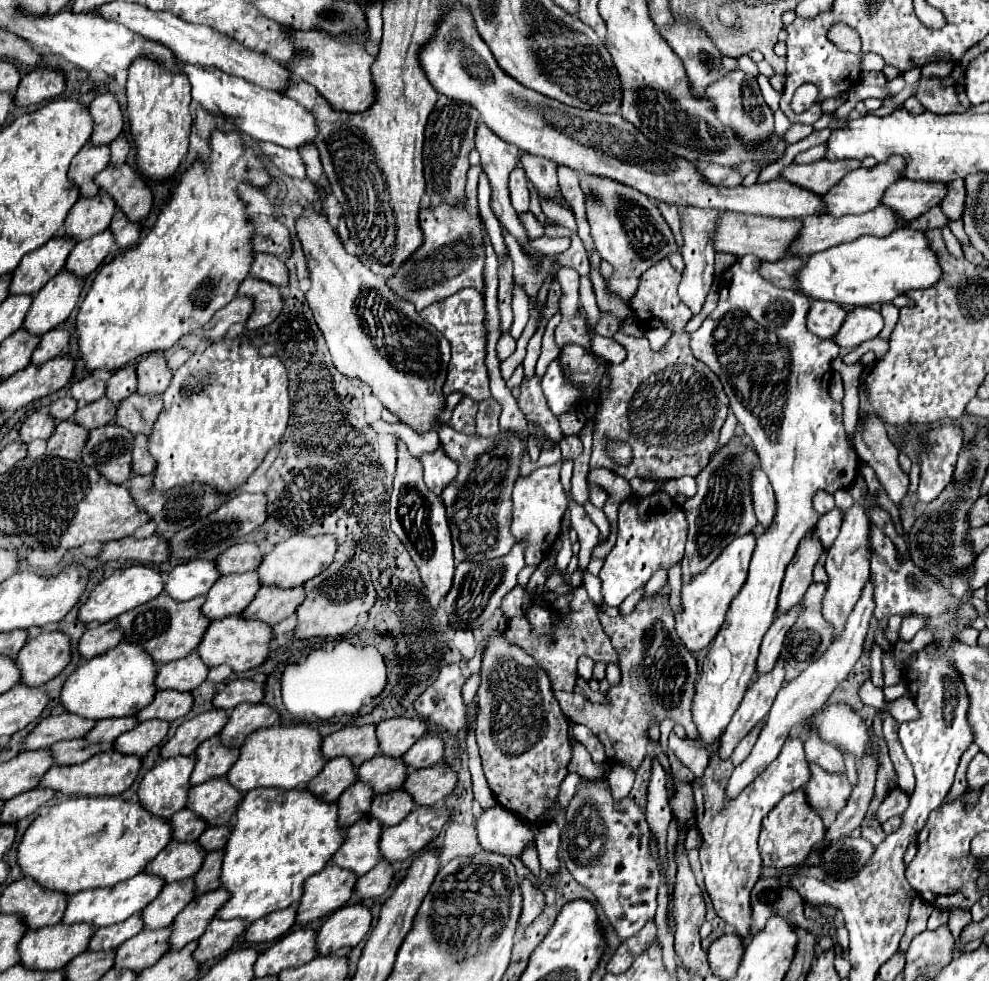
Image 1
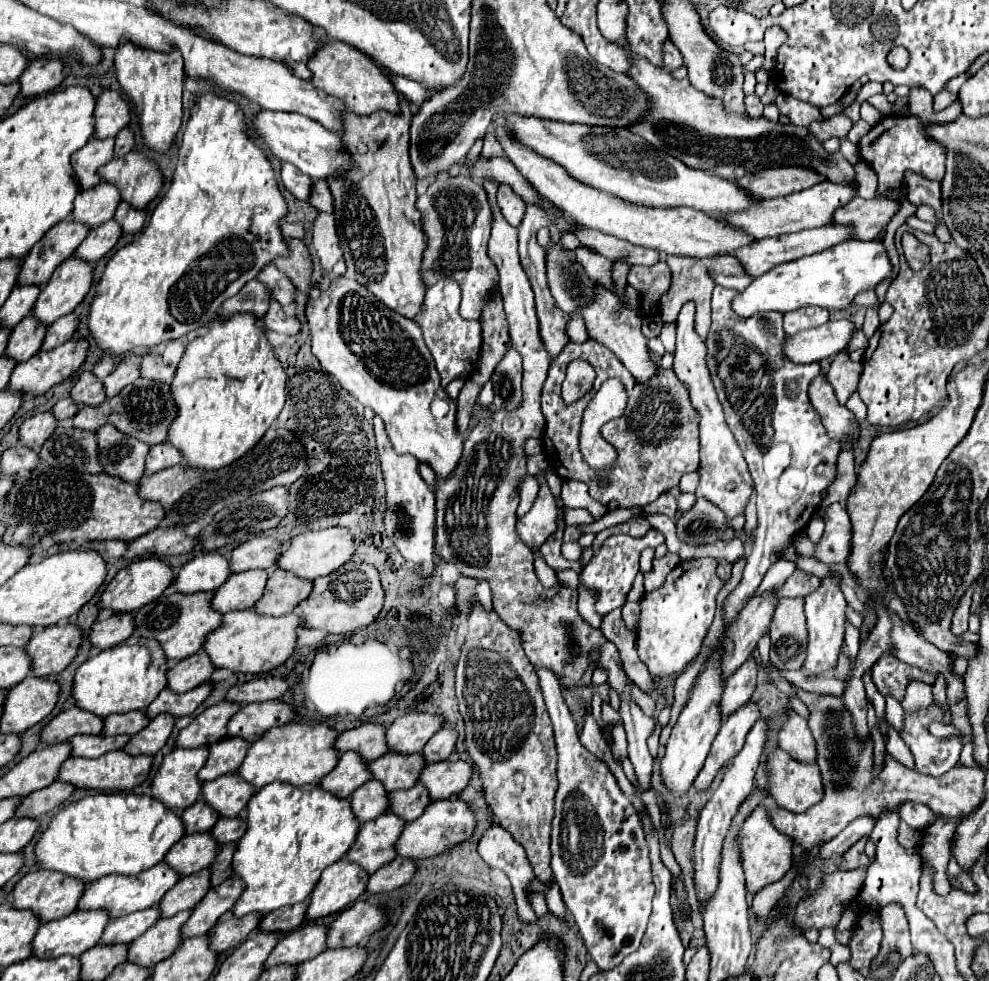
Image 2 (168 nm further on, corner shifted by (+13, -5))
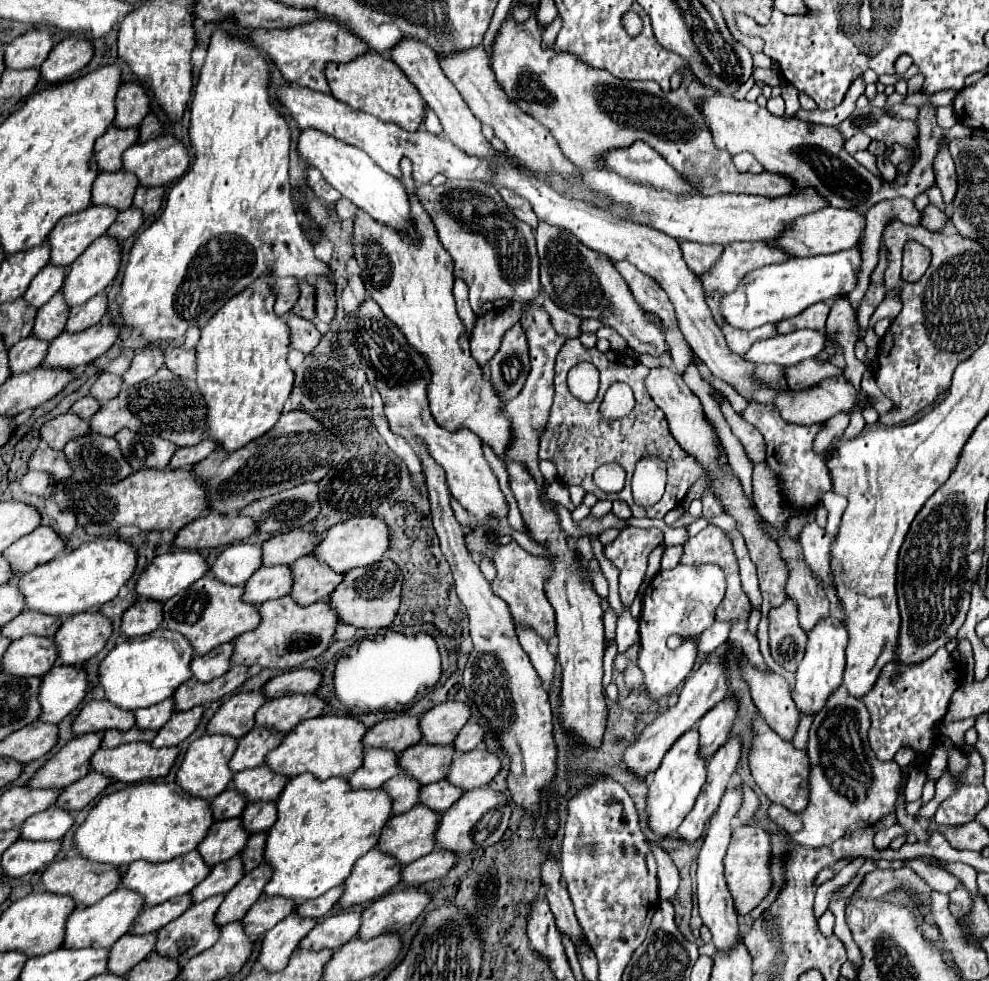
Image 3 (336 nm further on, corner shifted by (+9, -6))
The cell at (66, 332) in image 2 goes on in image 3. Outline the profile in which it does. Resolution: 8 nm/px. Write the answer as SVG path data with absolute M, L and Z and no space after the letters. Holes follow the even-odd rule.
M106 293L94 295L88 303L80 305L80 307L72 307L68 323L66 323L66 331L74 333L74 331L84 331L84 329L96 325L104 317L106 309L108 309Z

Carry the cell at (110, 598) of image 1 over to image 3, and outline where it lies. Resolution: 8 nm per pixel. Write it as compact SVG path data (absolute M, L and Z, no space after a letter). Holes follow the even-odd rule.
M176 549L158 555L136 583L136 591L142 597L168 601L172 595L188 589L196 579L208 573L210 565L204 555L196 551Z

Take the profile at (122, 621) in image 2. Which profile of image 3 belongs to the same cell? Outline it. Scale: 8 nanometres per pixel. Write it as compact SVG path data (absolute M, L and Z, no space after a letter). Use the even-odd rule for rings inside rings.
M138 599L122 617L122 631L128 637L150 635L162 623L162 603L154 599Z

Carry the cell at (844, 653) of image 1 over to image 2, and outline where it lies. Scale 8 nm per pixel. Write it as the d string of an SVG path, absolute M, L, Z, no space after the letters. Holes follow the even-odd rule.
M760 718L752 730L746 736L746 744L740 750L740 754L736 754L736 758L732 762L728 762L726 774L718 786L718 790L712 794L712 798L706 802L706 806L700 812L700 820L696 826L696 840L694 840L694 880L696 880L696 892L698 892L698 902L704 902L712 896L712 892L716 890L718 884L718 868L720 868L720 848L722 848L722 840L728 832L728 826L738 810L738 806L742 804L742 800L752 792L754 788L754 776L760 764L760 756L764 750L764 744L768 740L770 734L770 718Z

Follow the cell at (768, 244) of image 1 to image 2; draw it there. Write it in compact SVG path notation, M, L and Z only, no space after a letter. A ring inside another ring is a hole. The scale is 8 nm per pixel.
M502 118L494 120L494 132L500 140L506 156L514 162L514 166L532 182L532 186L548 198L554 206L562 208L572 220L576 220L582 226L596 228L600 232L612 234L616 238L628 240L636 246L654 248L664 254L674 256L694 256L694 258L716 258L716 254L734 254L740 246L748 246L748 242L756 242L756 238L748 238L748 234L740 234L740 230L732 230L728 222L720 222L704 212L692 210L692 208L646 208L636 206L630 202L624 202L612 194L598 192L590 186L584 186L582 182L568 176L568 172L562 166L556 166L554 162L548 162L546 158L534 154L532 150L516 144L510 136L508 126Z

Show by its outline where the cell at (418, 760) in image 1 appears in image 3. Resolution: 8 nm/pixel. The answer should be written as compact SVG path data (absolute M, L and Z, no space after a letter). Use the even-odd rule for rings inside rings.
M466 723L466 727L454 739L454 747L456 747L456 751L472 751L474 747L478 747L484 741L484 735L486 733L478 723Z

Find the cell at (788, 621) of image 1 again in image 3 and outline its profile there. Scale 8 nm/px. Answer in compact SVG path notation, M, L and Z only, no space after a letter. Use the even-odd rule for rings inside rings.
M724 699L700 719L696 729L700 735L698 755L702 759L710 759L726 743L734 717L736 717L736 701Z

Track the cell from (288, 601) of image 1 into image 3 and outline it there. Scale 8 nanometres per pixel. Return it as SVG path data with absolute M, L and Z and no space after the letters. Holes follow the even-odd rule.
M314 555L298 559L292 565L292 571L294 571L292 599L300 605L310 605L320 599L326 599L344 579L344 573L332 571L326 563L314 559Z

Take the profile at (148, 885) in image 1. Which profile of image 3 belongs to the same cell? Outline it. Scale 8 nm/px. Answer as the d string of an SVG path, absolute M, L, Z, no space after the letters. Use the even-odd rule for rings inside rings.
M194 849L188 855L182 855L180 859L172 859L168 863L132 863L132 867L128 867L122 873L122 887L128 887L128 889L140 893L146 901L146 907L154 907L172 897L190 893L200 881L204 881L208 877L208 873L210 873L210 865Z

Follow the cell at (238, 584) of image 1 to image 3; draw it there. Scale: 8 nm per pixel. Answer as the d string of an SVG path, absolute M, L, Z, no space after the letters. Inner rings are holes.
M276 565L276 567L260 567L246 583L244 599L248 603L260 605L268 599L278 599L290 593L292 589L292 569L290 565Z

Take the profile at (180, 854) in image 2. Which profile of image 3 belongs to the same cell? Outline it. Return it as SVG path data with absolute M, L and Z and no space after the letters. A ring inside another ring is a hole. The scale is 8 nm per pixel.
M234 817L216 821L210 827L206 839L198 845L198 851L204 859L208 859L210 865L216 865L244 851L244 843L248 843L248 833L244 831L240 817Z

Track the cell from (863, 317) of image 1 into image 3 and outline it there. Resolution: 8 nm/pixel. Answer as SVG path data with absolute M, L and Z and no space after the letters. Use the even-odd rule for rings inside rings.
M800 329L788 335L776 335L752 343L744 359L750 363L776 363L782 367L790 367L804 359L816 357L824 349L824 345L826 345L824 333Z

